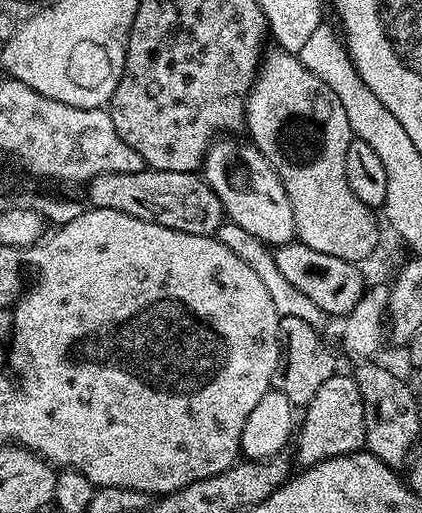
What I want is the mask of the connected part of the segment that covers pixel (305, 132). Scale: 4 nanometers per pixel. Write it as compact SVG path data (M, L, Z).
M280 50L271 52L268 53L263 67L258 71L257 78L253 82L253 91L250 92L248 100L245 101L245 128L250 136L248 139L253 147L261 151L263 158L267 158L267 162L273 167L279 178L279 182L283 182L283 190L287 190L287 198L291 198L291 210L295 214L296 239L300 243L311 246L311 250L317 250L319 254L327 254L331 258L341 258L351 264L360 265L361 261L370 259L378 244L379 220L373 217L376 216L374 209L367 207L363 202L359 202L359 198L355 198L355 194L351 194L351 186L347 186L347 166L345 165L347 146L351 146L351 142L355 139L351 130L351 122L347 122L347 110L343 110L343 102L339 102L335 90L331 90L331 86L327 86L322 80L315 78L315 74L311 74L311 70L307 70L307 66L303 66L303 62L294 53Z

